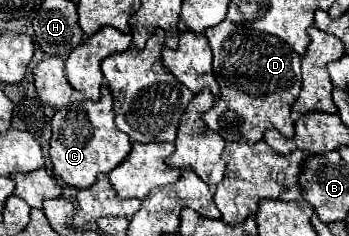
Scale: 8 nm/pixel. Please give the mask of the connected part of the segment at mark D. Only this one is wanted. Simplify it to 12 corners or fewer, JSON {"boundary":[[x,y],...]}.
{"boundary":[[221,21],[205,31],[221,95],[203,115],[225,141],[295,133],[301,57]]}

